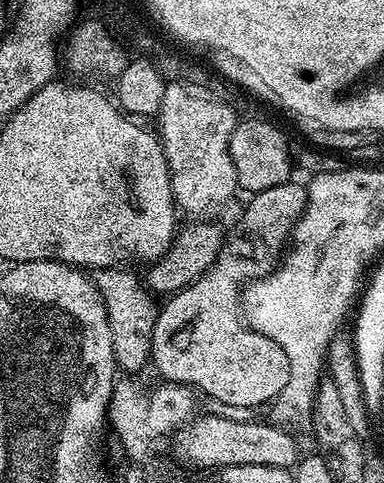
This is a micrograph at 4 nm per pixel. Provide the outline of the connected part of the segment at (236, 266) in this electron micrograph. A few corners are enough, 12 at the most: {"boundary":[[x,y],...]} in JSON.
{"boundary":[[308,190],[251,197],[216,261],[156,313],[151,367],[228,408],[271,405],[290,358],[242,319]]}

